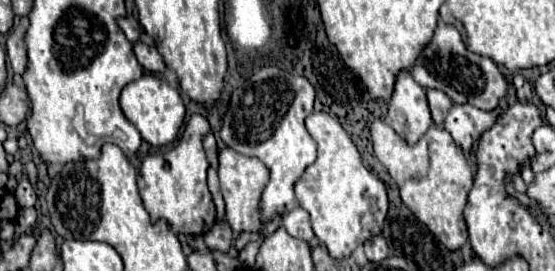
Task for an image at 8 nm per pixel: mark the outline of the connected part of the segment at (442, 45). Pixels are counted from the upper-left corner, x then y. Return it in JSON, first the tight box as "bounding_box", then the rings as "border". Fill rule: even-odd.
{"bounding_box":[409,22,507,110],"border":[[[439,22],[437,30],[435,30],[435,36],[421,50],[413,68],[409,68],[409,74],[423,88],[437,88],[437,90],[445,92],[453,102],[457,102],[457,104],[469,102],[469,104],[473,104],[481,110],[497,108],[499,100],[507,92],[507,82],[501,76],[495,62],[487,56],[479,56],[479,54],[471,52],[463,44],[459,30],[455,26],[443,24],[443,22]]]}

